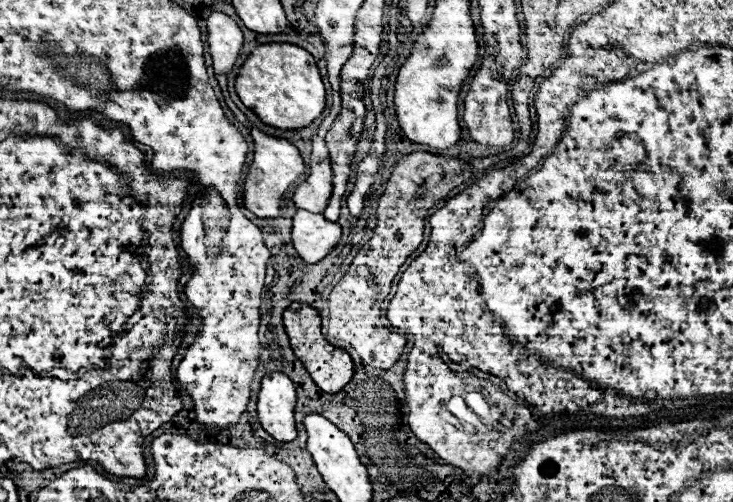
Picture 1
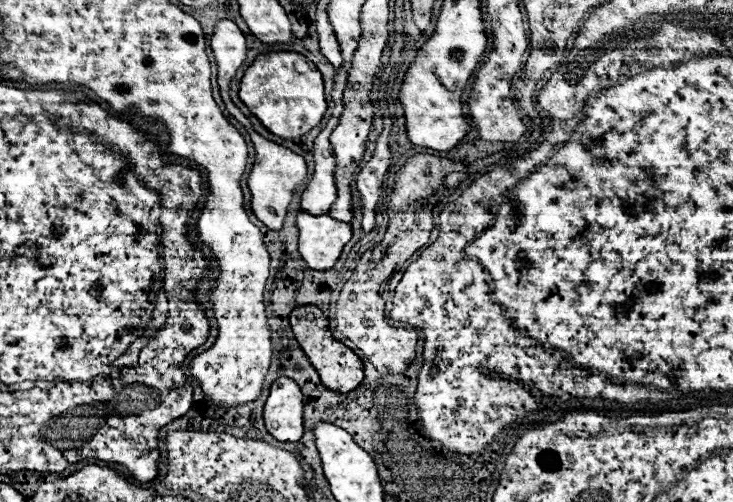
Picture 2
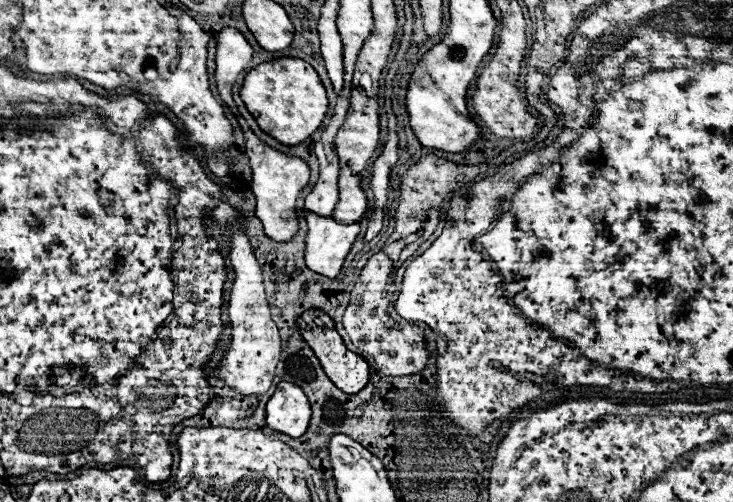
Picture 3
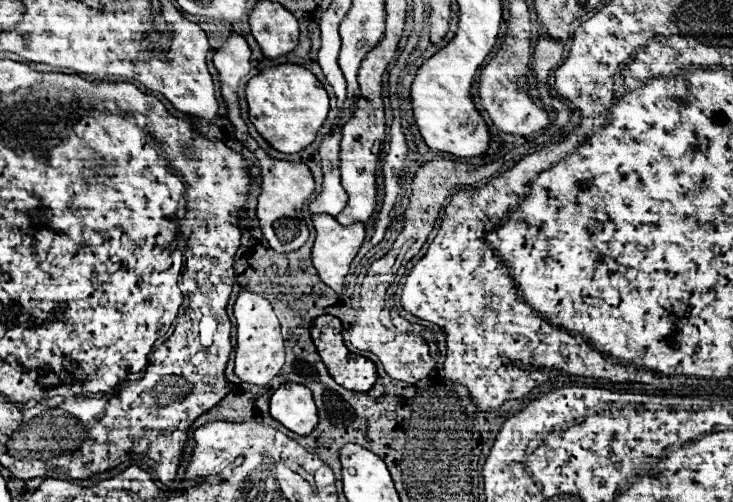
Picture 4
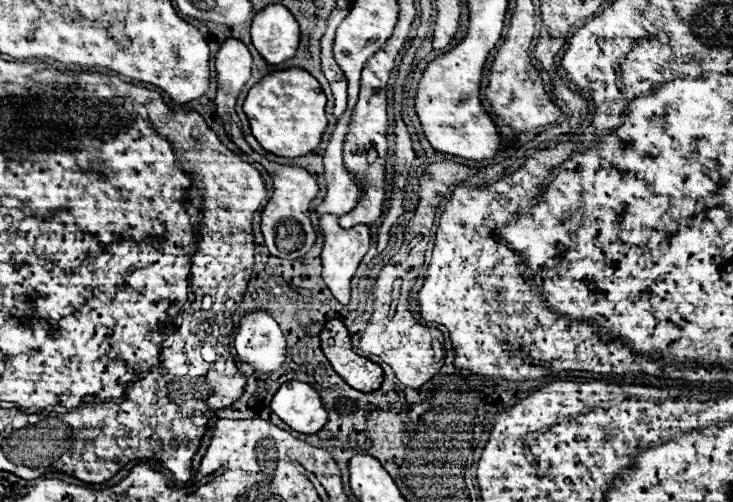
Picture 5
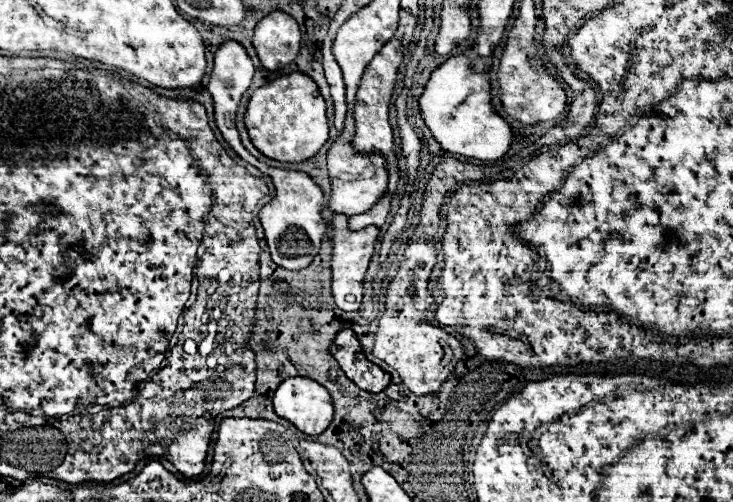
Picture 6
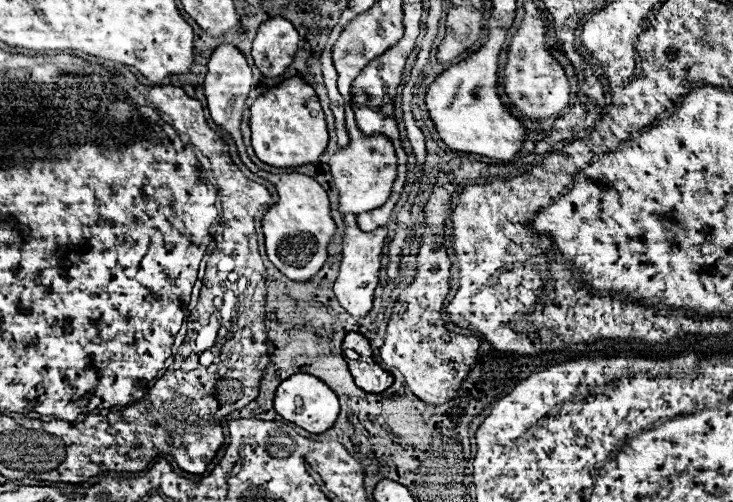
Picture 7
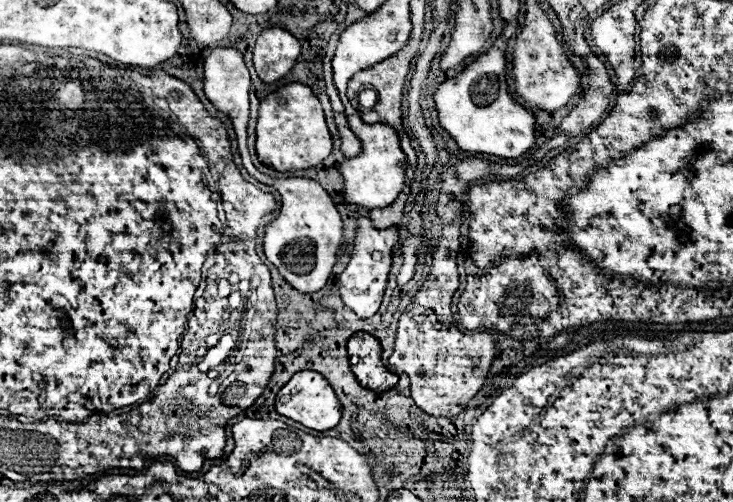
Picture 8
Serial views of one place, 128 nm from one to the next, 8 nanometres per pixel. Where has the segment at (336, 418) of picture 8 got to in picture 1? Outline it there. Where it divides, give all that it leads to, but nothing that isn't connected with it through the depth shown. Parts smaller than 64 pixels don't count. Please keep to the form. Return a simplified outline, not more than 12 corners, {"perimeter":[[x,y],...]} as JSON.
{"perimeter":[[286,374],[262,378],[258,418],[280,442],[296,438],[296,388]]}

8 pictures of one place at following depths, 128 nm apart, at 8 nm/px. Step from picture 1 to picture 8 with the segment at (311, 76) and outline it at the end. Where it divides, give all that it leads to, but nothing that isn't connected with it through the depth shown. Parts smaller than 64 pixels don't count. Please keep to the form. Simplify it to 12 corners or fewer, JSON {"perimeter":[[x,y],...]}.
{"perimeter":[[292,82],[260,102],[256,154],[280,172],[330,156],[322,106]]}

